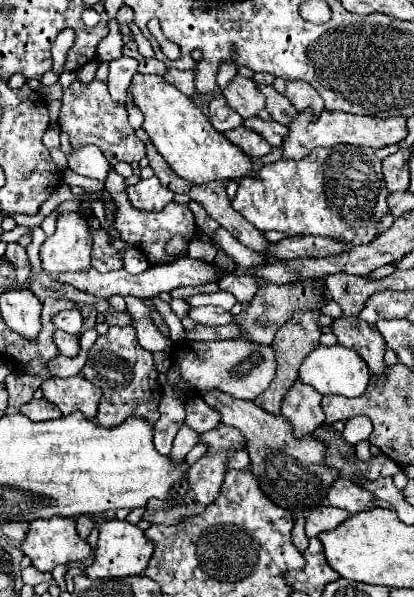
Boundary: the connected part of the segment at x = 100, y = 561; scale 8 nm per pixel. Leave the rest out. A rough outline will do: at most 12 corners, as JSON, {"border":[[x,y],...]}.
{"border":[[100,526],[88,578],[140,576],[154,546],[144,530]]}

